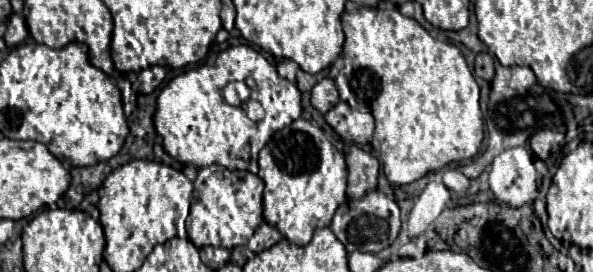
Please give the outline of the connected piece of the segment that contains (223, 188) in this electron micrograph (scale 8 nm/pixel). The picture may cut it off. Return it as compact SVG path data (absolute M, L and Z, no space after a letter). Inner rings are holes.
M211 164L197 172L193 186L195 190L191 194L191 202L177 204L177 212L179 212L179 218L175 220L177 236L173 238L189 236L197 248L223 246L231 250L235 246L247 244L255 228L259 228L259 224L263 222L263 188L265 188L263 180L247 170L227 170L219 164Z

